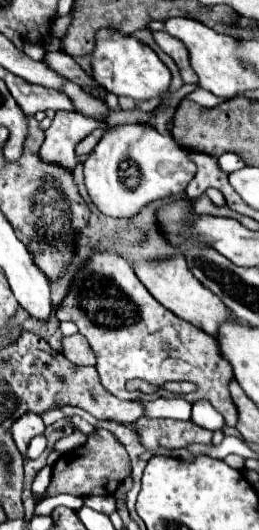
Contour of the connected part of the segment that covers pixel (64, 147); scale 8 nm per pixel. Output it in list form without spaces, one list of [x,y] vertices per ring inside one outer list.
[[[58,111],[52,125],[46,129],[46,139],[40,147],[44,161],[60,163],[68,169],[76,167],[74,145],[96,127],[102,127],[96,119],[88,119],[76,111]]]

